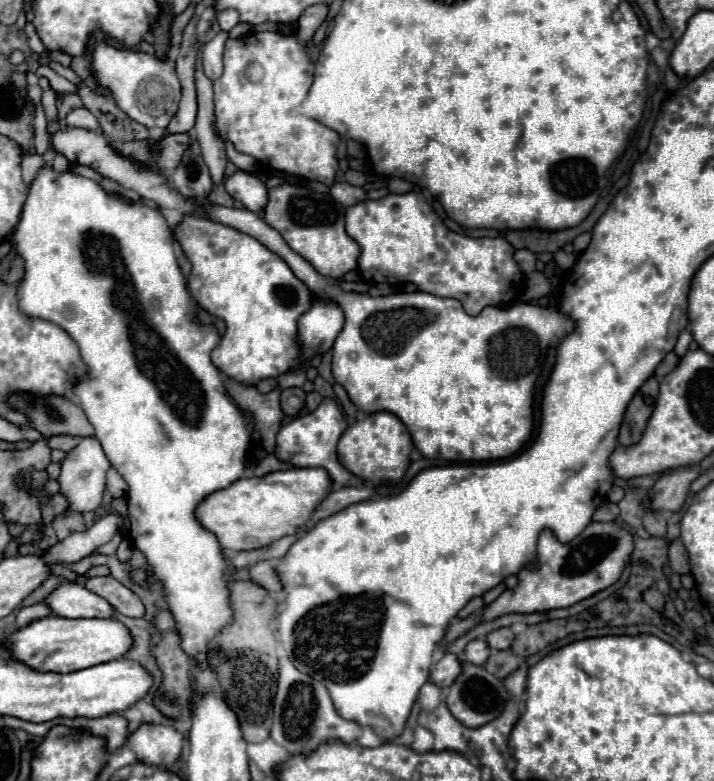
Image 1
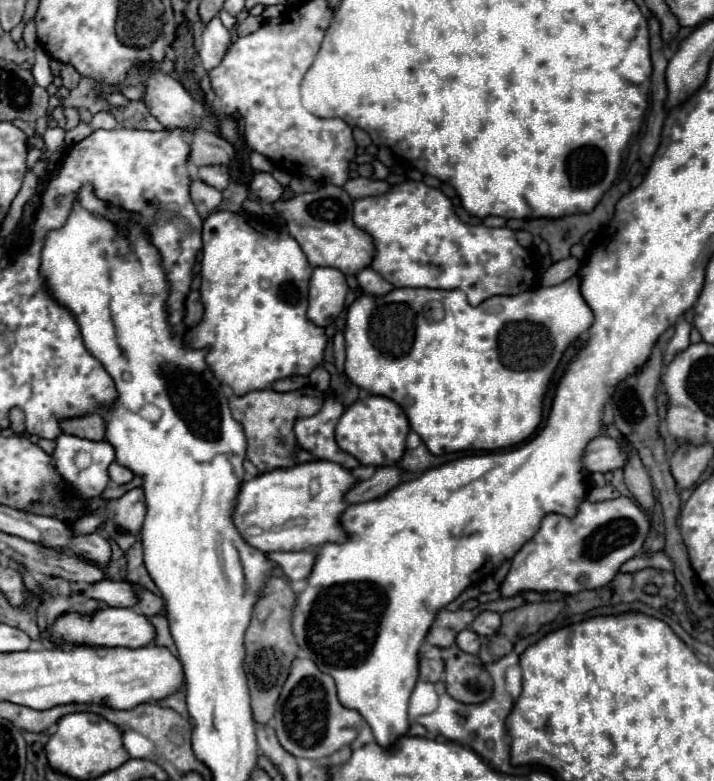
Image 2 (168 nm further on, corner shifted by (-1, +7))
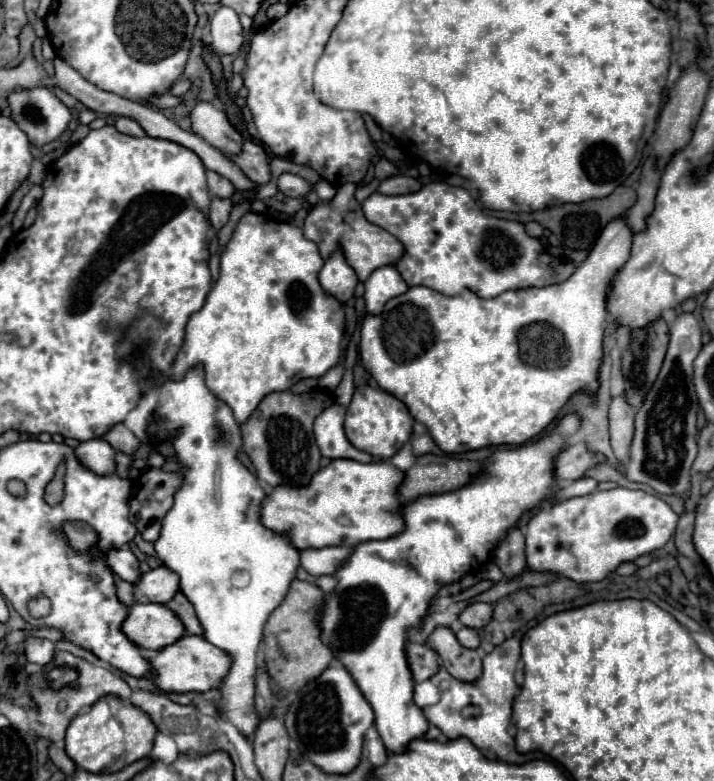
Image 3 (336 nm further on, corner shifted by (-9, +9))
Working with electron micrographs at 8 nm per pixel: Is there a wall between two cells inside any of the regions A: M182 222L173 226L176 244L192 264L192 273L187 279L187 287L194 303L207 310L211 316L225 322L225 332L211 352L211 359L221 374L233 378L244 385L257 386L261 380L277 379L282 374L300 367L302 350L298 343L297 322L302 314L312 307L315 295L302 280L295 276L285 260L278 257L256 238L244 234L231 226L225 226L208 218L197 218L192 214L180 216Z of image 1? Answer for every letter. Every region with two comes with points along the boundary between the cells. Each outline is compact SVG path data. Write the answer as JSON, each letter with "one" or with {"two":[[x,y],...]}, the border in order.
{"A":"one"}

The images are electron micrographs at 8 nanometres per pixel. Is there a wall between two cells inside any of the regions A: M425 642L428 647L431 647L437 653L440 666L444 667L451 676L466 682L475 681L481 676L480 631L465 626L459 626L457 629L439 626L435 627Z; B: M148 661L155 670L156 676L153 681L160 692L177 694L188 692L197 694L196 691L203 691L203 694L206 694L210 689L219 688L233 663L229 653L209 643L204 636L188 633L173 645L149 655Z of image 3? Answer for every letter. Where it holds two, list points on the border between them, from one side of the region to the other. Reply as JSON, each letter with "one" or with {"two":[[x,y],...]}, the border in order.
{"A":{"two":[[455,629],[454,635],[461,644],[478,650]]},"B":"one"}

